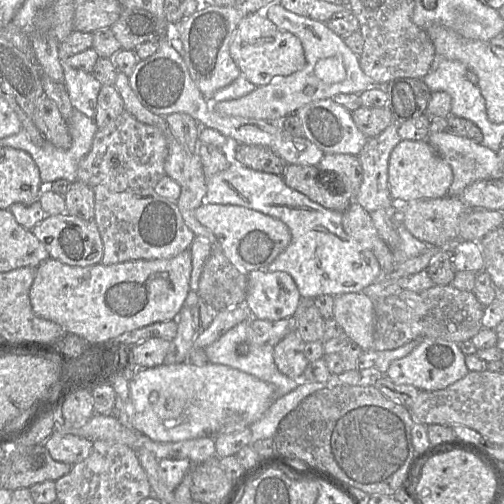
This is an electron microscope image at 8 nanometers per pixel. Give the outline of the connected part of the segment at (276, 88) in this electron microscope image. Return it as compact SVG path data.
M273 3L264 10L265 16L279 29L296 35L303 46L306 65L289 76L256 87L251 93L233 100L211 101L212 108L221 115L238 116L279 122L302 106L316 100L332 99L337 94L360 94L373 87L372 80L364 74L356 56L342 37L330 30L326 23L295 14L280 3Z

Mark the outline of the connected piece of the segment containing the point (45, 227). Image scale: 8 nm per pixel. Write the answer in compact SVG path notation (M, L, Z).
M67 212L47 215L31 229L55 260L71 266L89 266L98 264L103 257L104 246L100 232L94 220L84 220Z

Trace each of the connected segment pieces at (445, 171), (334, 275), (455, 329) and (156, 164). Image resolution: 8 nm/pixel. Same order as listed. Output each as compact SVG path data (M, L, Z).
M401 140L390 155L388 186L395 203L406 204L423 199L443 198L447 196L452 182L452 168L427 140Z
M232 160L226 170L207 178L204 203L242 206L286 224L291 233L289 245L266 268L260 270L288 273L301 299L313 300L323 294L335 297L358 293L379 281L382 271L377 258L370 249L345 233L343 213L327 209L288 187L281 176L256 171Z
M452 284L433 285L421 292L404 289L378 298L374 300L373 350L394 350L414 339L423 338L442 338L455 343L471 340L483 328L484 309L473 291L459 290Z
M124 111L114 121L97 130L91 150L78 164L77 178L90 187L102 185L114 192L154 188L166 175L164 163L167 154L163 132Z

